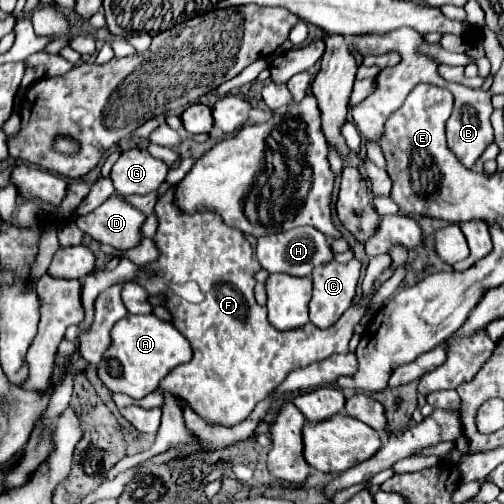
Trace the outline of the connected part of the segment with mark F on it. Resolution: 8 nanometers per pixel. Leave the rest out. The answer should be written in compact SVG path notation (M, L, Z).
M173 189L167 191L155 205L155 213L159 217L155 243L161 251L161 257L155 263L151 263L149 269L157 271L157 275L155 279L141 275L137 283L143 285L147 291L151 291L151 295L165 293L167 297L165 305L173 311L173 325L189 339L193 347L193 359L185 365L175 367L163 379L159 389L169 391L177 395L181 401L189 403L197 411L197 415L207 419L207 423L231 427L247 419L253 407L259 401L263 401L277 385L283 383L289 371L317 363L327 355L333 355L335 351L347 353L351 341L351 329L355 329L355 325L361 321L369 299L365 299L363 305L351 305L345 311L345 315L329 329L319 329L313 323L307 323L291 331L279 331L271 327L271 323L267 321L267 309L259 307L253 297L253 287L255 287L253 275L261 269L261 265L255 259L255 251L251 243L245 239L241 231L227 227L223 219L215 213L185 215L177 211L173 207L173 193L175 193Z

